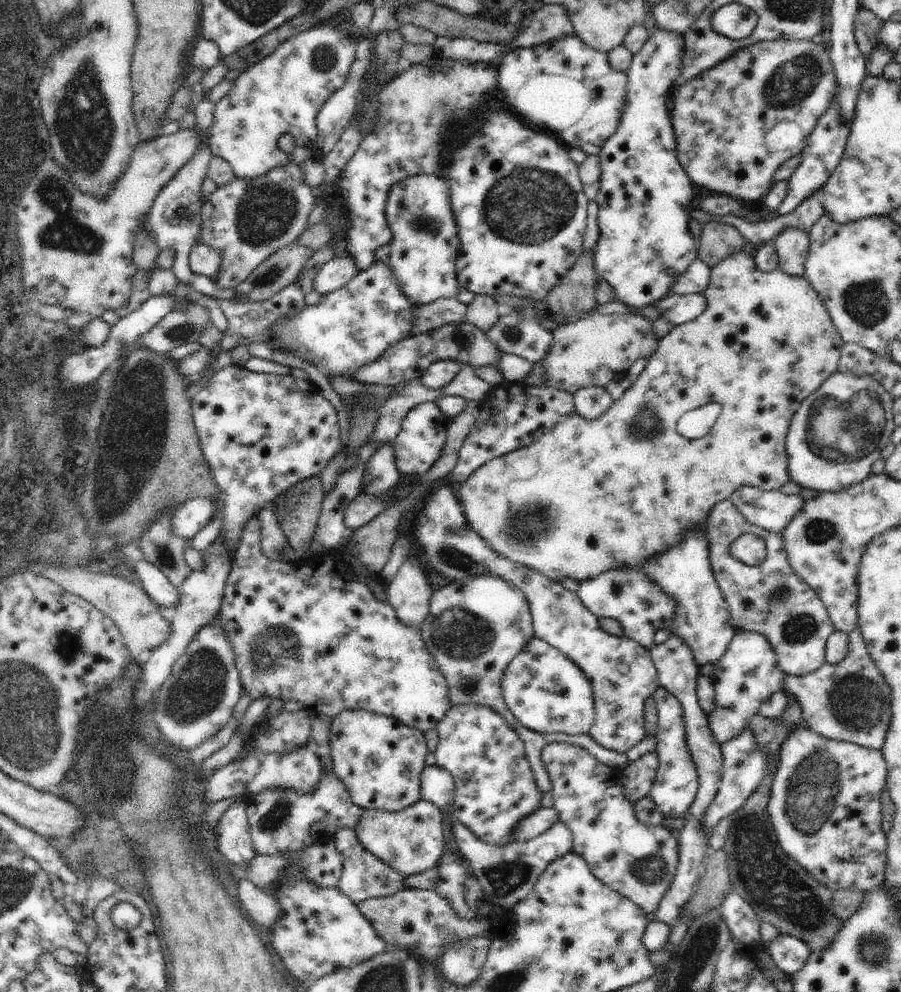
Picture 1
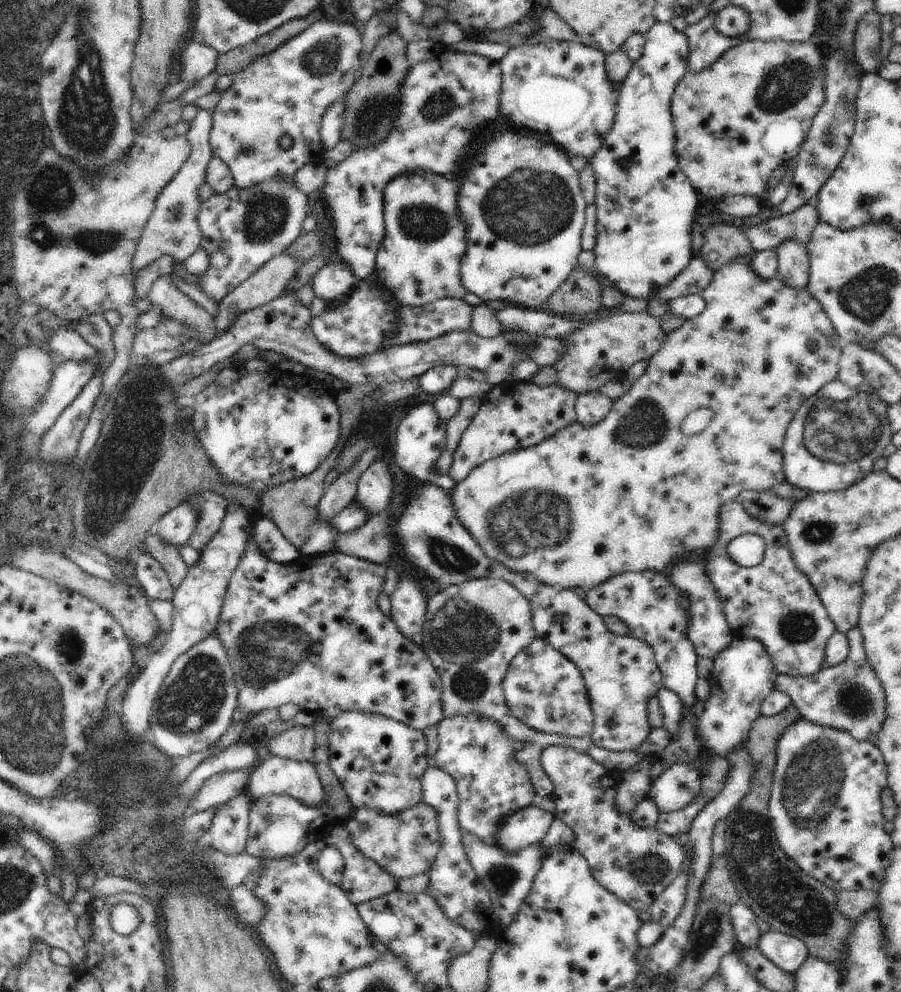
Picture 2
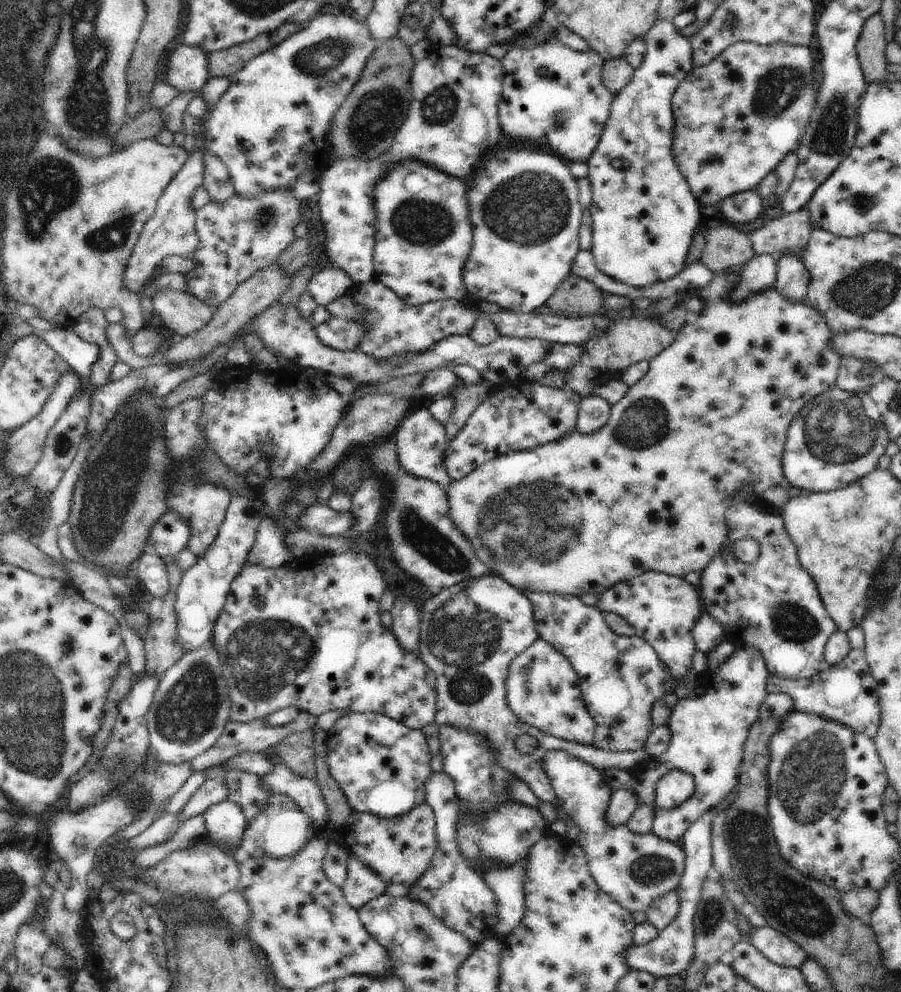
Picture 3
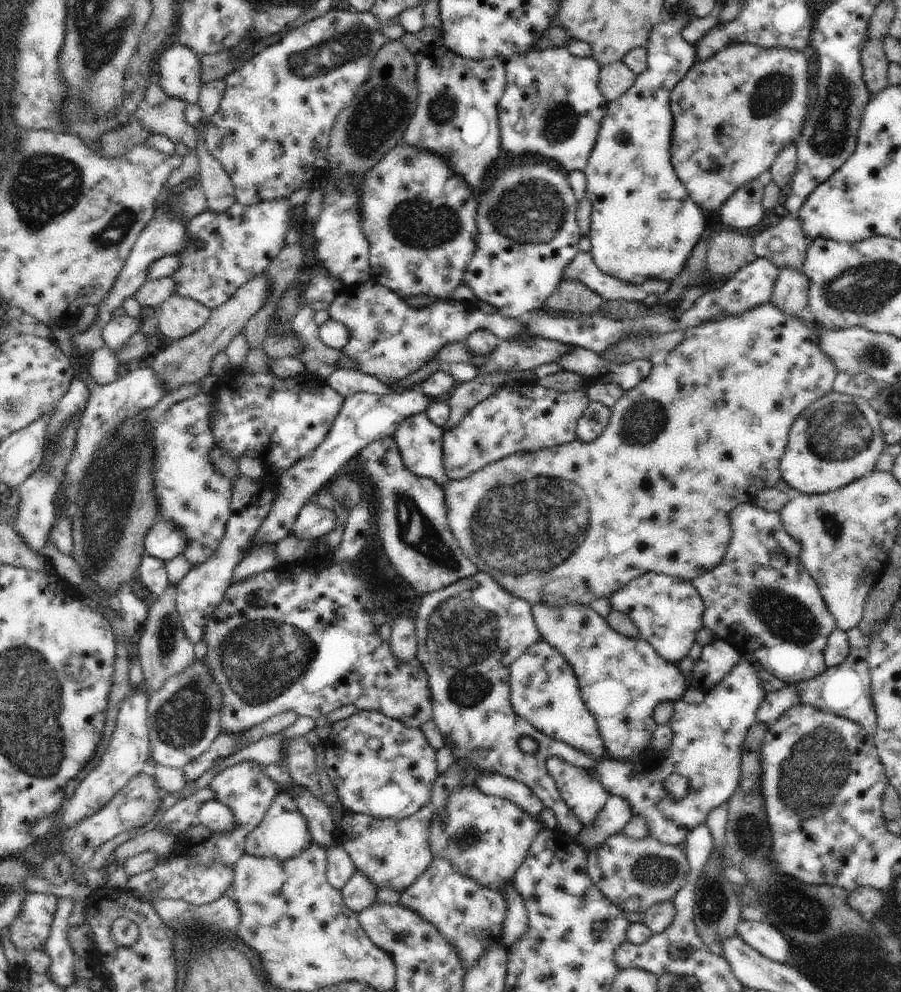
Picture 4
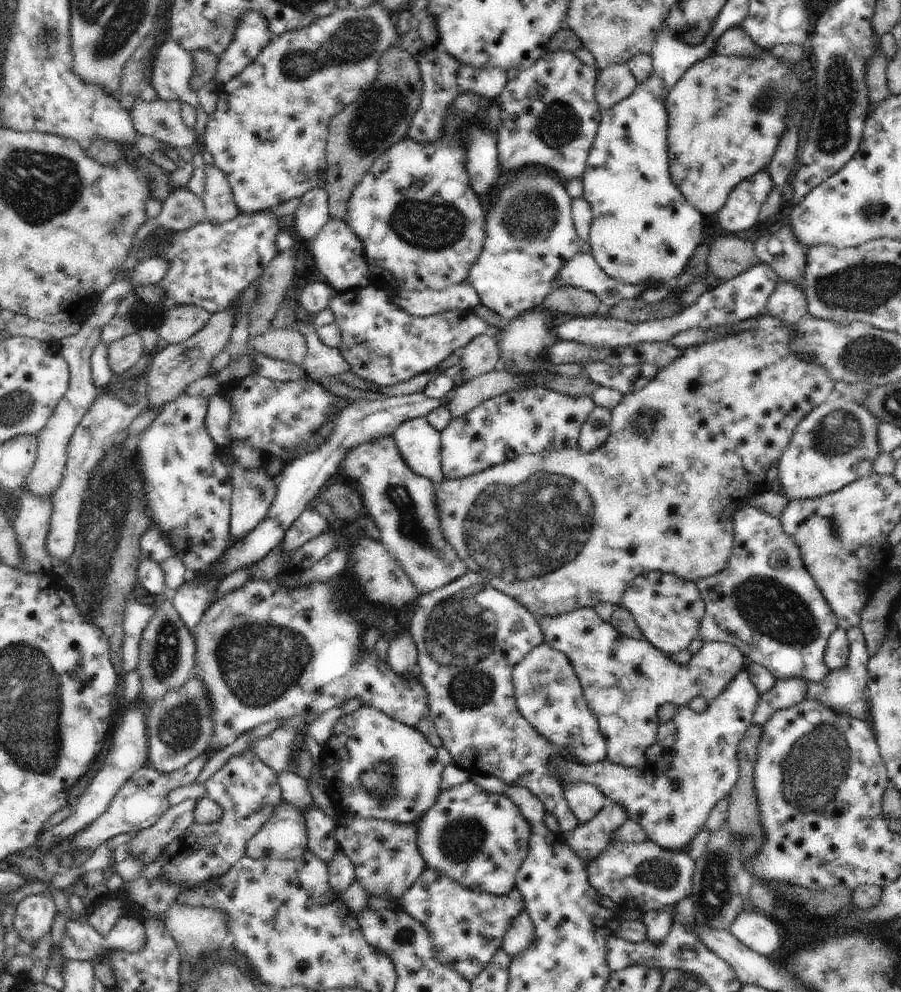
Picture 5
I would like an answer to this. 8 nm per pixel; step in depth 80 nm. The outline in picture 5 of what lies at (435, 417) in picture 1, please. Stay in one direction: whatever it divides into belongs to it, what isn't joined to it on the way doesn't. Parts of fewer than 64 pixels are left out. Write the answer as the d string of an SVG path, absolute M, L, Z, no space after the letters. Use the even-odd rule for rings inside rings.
M418 417L400 424L392 435L406 464L438 487L445 479L441 469L441 432L426 417Z

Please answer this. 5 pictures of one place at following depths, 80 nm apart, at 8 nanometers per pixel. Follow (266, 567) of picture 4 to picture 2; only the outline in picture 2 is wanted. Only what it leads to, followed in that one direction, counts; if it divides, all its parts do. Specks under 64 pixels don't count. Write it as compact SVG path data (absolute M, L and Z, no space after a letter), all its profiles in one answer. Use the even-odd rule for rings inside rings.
M264 517L255 524L253 539L260 552L272 562L290 564L301 559L299 548L280 532L271 518Z

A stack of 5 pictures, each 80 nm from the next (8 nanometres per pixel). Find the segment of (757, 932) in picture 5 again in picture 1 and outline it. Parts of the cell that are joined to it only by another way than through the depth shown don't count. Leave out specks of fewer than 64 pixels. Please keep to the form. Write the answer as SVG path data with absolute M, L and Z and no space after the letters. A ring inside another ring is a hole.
M782 933L767 942L766 946L771 959L787 976L798 972L812 953L809 946L801 938Z

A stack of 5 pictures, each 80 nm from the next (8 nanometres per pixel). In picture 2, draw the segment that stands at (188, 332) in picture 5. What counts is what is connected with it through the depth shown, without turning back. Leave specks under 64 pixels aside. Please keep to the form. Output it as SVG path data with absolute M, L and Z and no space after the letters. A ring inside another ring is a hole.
M171 274L154 281L147 299L160 308L164 318L190 324L203 339L214 340L217 330L213 316L195 300L173 285Z

